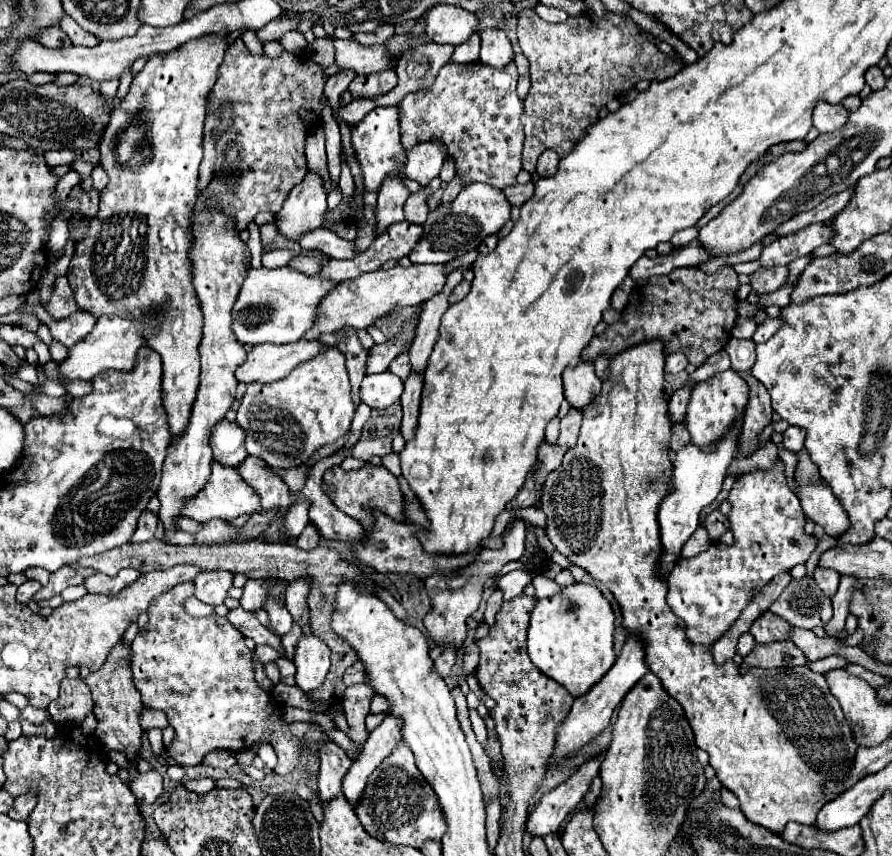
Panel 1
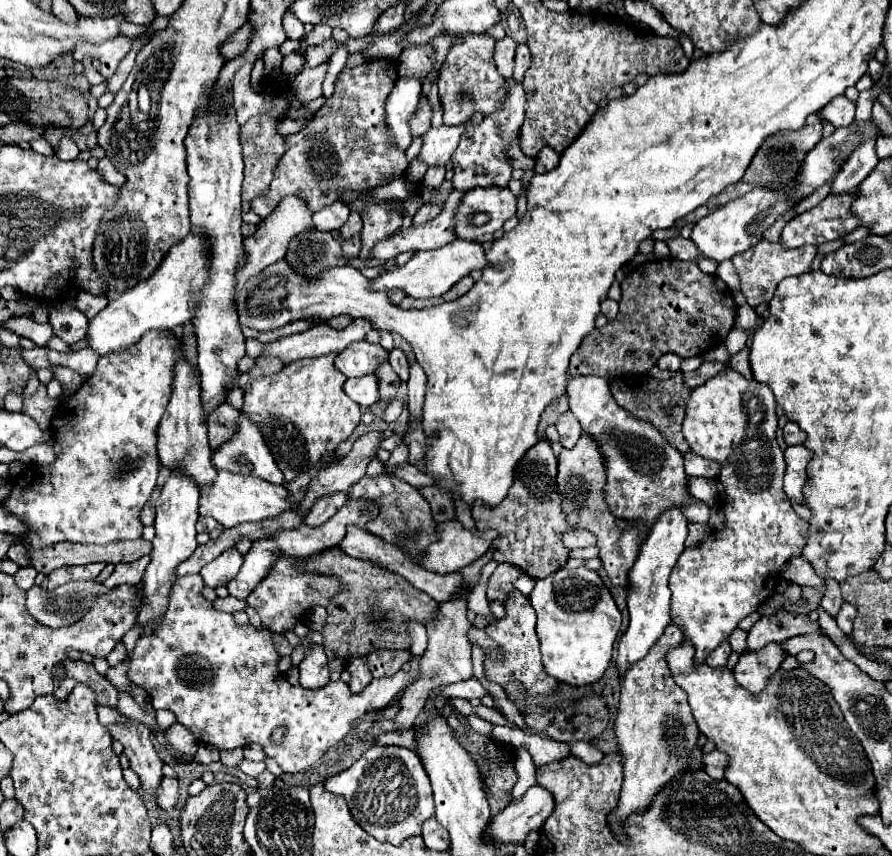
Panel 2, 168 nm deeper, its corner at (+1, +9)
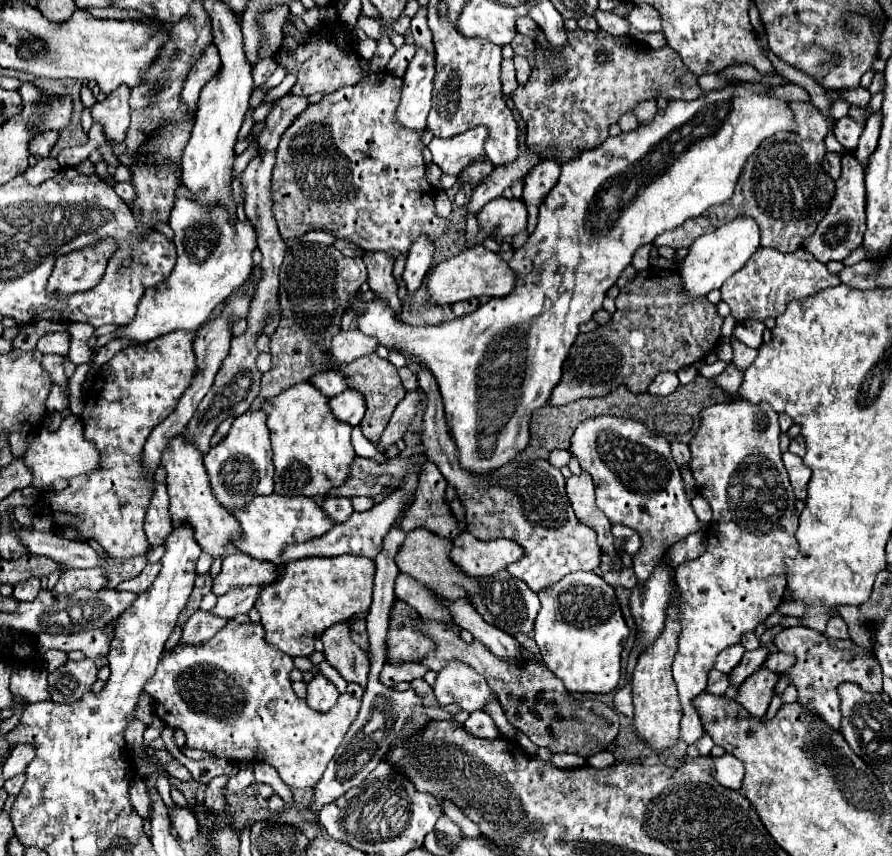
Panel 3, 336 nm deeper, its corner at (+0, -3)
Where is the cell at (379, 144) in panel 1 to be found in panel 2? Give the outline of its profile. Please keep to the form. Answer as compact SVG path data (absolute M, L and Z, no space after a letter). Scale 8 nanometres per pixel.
M399 78L387 98L387 126L399 150L407 150L411 144L409 120L421 98L421 84L421 78Z

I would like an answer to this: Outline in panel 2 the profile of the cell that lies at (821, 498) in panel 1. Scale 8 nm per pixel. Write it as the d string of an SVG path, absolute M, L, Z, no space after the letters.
M789 446L785 450L785 494L791 502L803 504L803 484L807 480L807 464L811 460L811 450L805 446Z

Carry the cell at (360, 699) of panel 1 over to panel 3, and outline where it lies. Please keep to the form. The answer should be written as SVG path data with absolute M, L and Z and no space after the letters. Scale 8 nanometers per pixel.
M334 624L320 636L324 644L326 660L340 672L340 676L346 682L356 682L362 688L366 688L368 672L370 672L370 660L366 652L362 652L352 640L348 624Z

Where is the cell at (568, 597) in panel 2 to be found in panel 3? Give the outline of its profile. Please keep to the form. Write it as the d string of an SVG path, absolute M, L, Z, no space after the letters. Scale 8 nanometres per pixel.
M572 572L538 596L542 608L534 622L534 640L546 668L564 682L568 692L612 692L620 682L622 640L630 634L614 588L594 572Z

